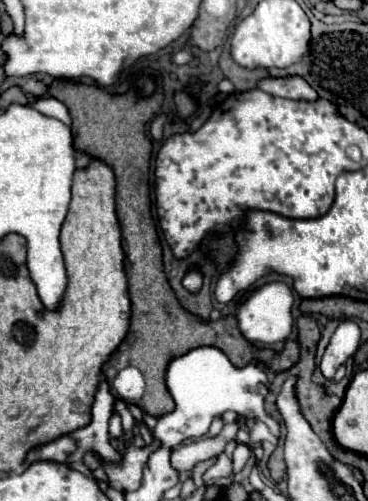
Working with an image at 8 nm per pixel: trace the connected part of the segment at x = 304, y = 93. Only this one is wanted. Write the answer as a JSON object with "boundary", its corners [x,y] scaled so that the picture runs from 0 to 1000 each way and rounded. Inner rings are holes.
{"boundary":[[[807,150],[774,154],[774,158],[715,158],[704,162],[704,178],[715,178],[731,190],[774,194],[796,202],[861,202],[867,190],[840,174],[840,166]]]}

